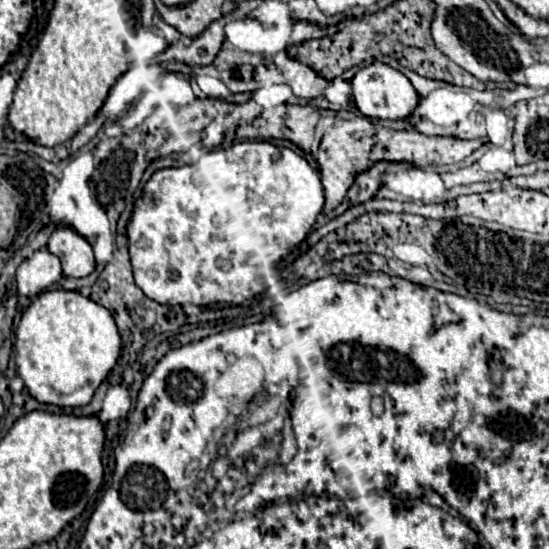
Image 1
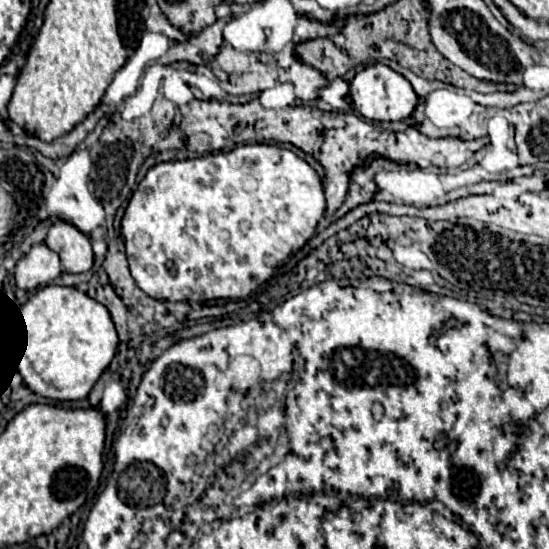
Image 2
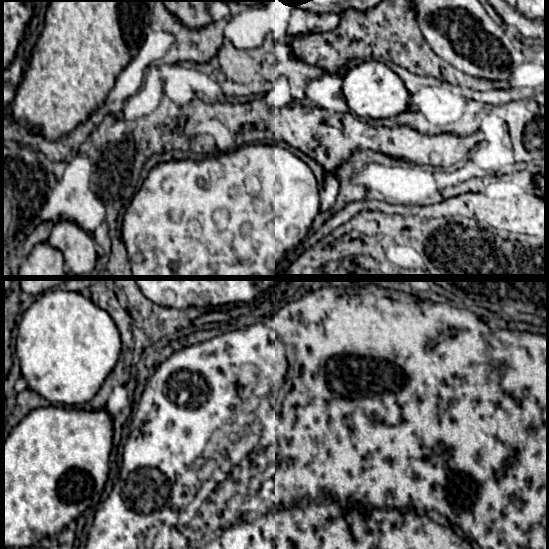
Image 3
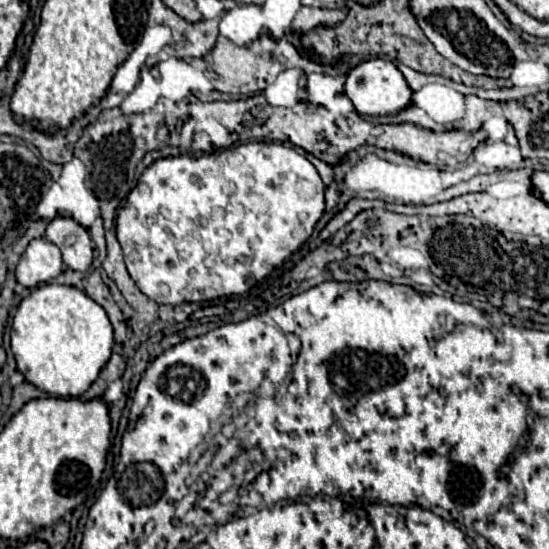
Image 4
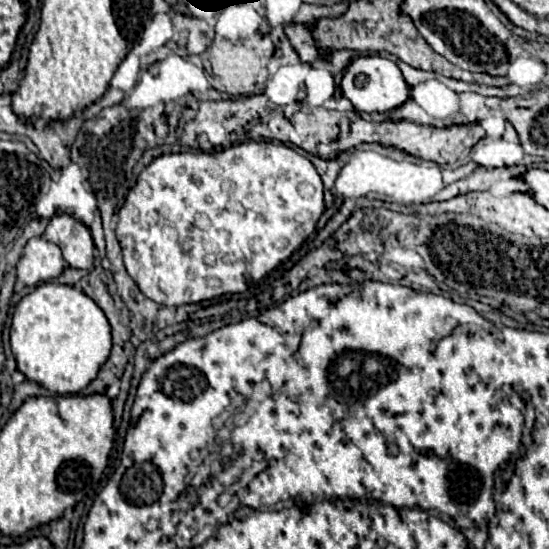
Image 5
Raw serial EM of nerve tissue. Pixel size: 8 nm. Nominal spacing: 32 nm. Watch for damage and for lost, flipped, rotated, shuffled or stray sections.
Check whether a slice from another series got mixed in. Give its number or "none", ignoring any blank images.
none

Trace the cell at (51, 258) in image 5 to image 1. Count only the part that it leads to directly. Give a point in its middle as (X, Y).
(39, 274)

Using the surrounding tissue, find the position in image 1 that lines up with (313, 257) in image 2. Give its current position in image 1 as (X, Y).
(311, 253)

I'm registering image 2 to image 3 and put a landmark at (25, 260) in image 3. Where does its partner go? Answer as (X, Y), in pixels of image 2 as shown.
(22, 258)

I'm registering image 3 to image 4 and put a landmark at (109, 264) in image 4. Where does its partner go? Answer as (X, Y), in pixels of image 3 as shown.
(112, 266)

